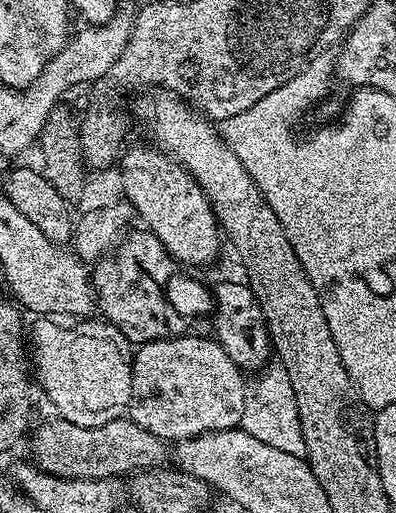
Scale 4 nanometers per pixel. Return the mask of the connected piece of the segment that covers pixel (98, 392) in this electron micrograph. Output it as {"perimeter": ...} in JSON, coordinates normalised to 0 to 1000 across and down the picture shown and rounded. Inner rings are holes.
{"perimeter":[[[109,616],[73,643],[73,686],[96,754],[101,749],[157,821],[210,834],[255,832],[313,813],[333,776],[336,671],[278,628],[230,626],[197,630],[189,643]]]}

